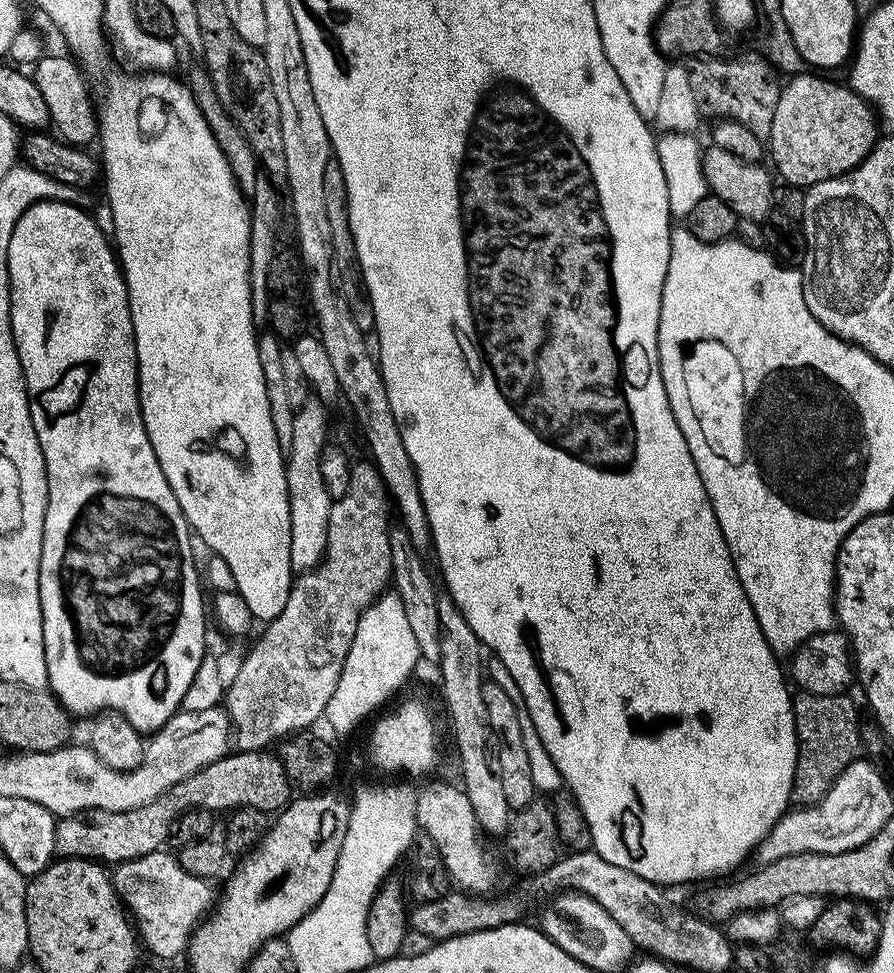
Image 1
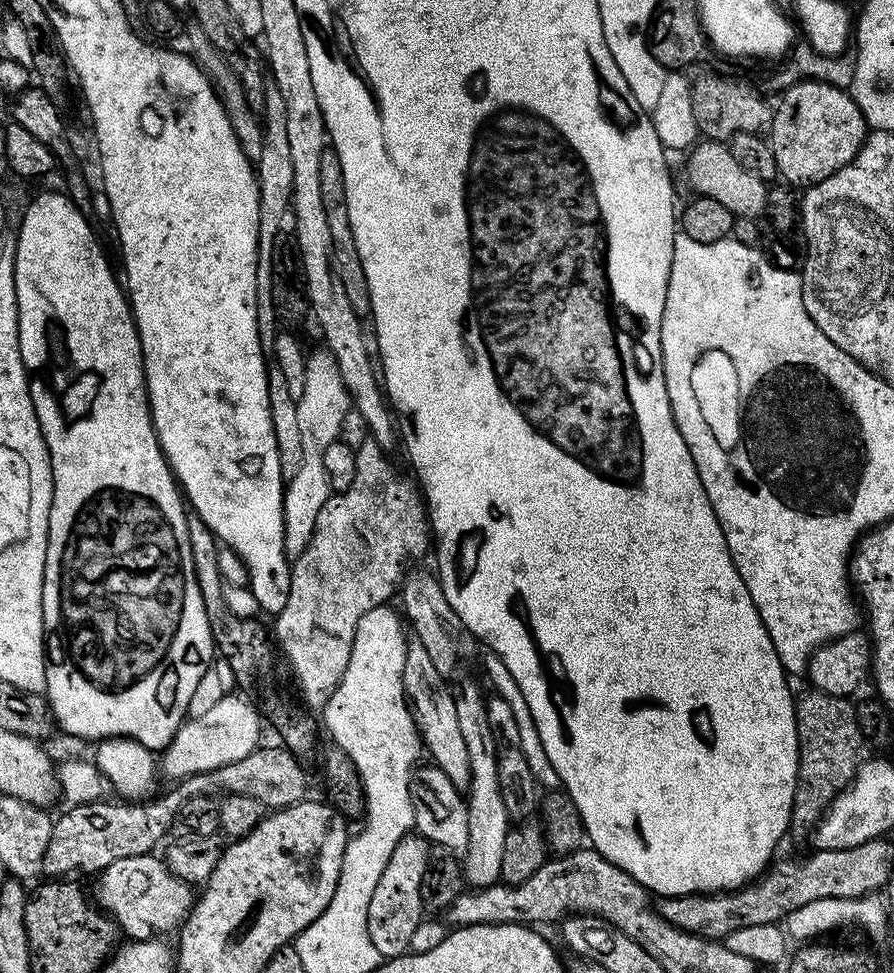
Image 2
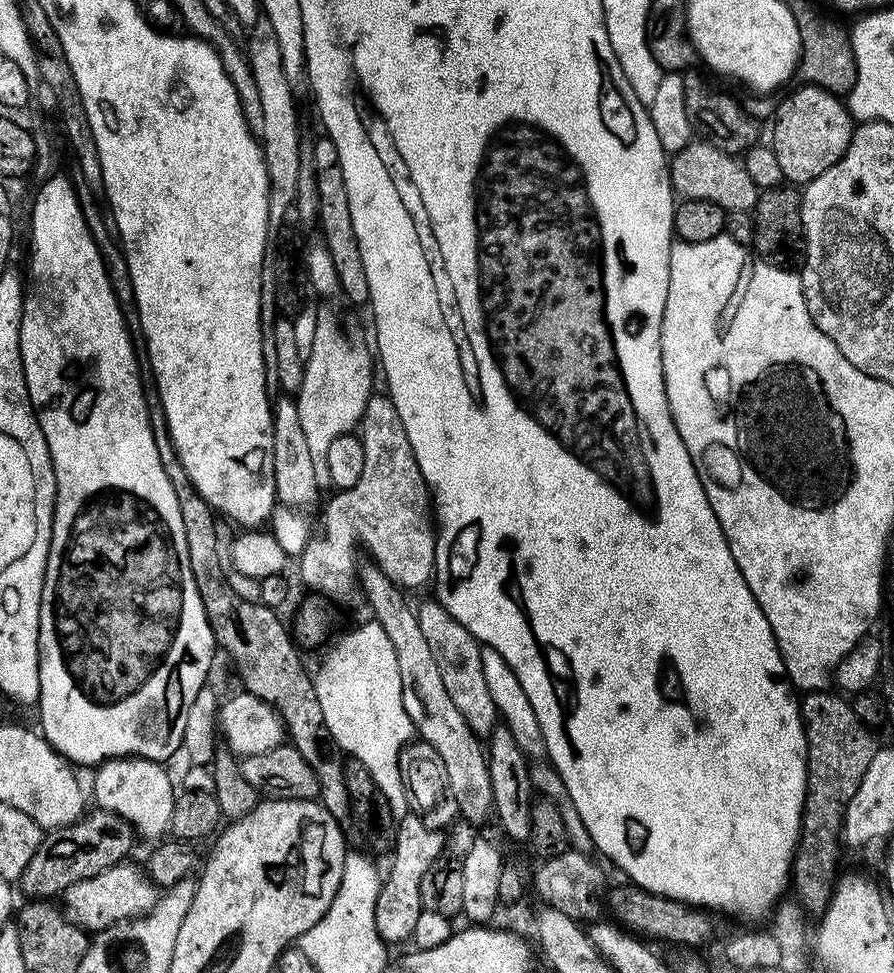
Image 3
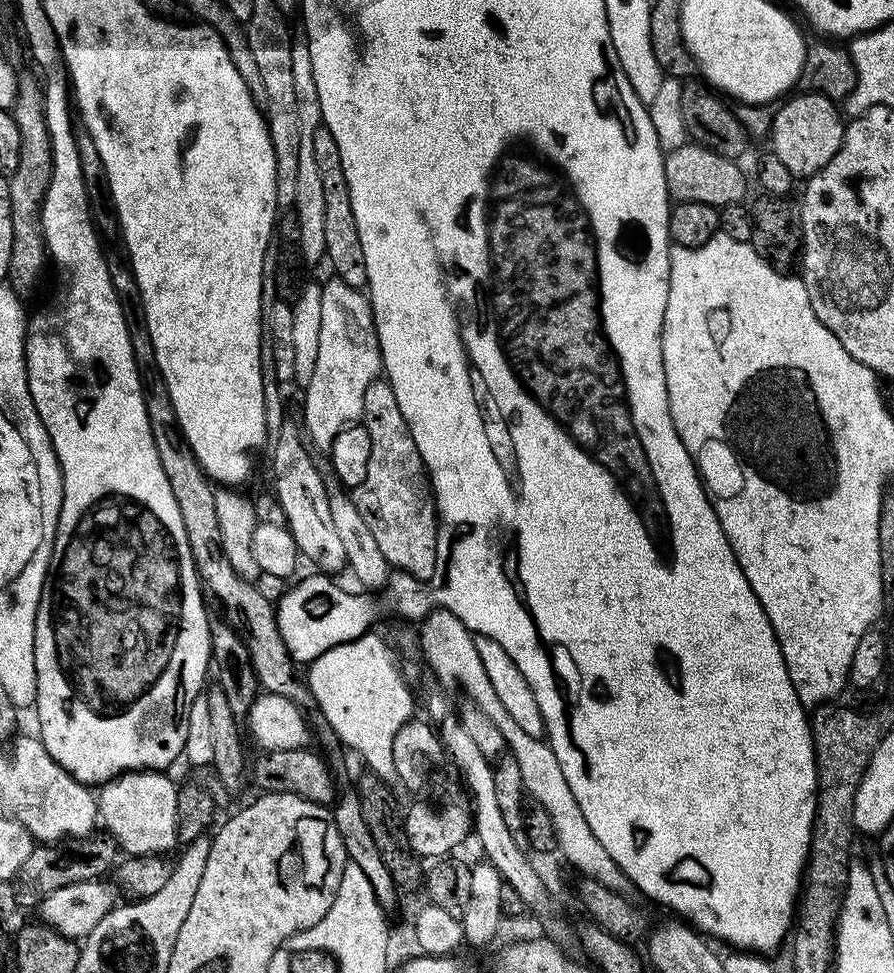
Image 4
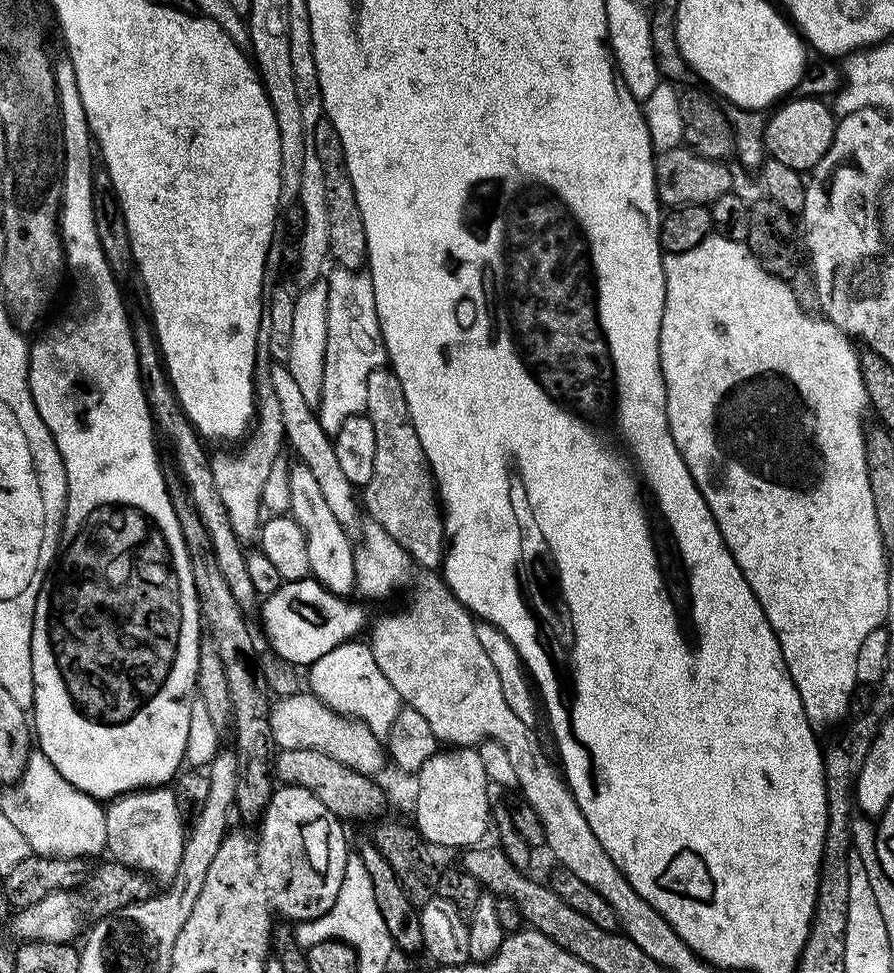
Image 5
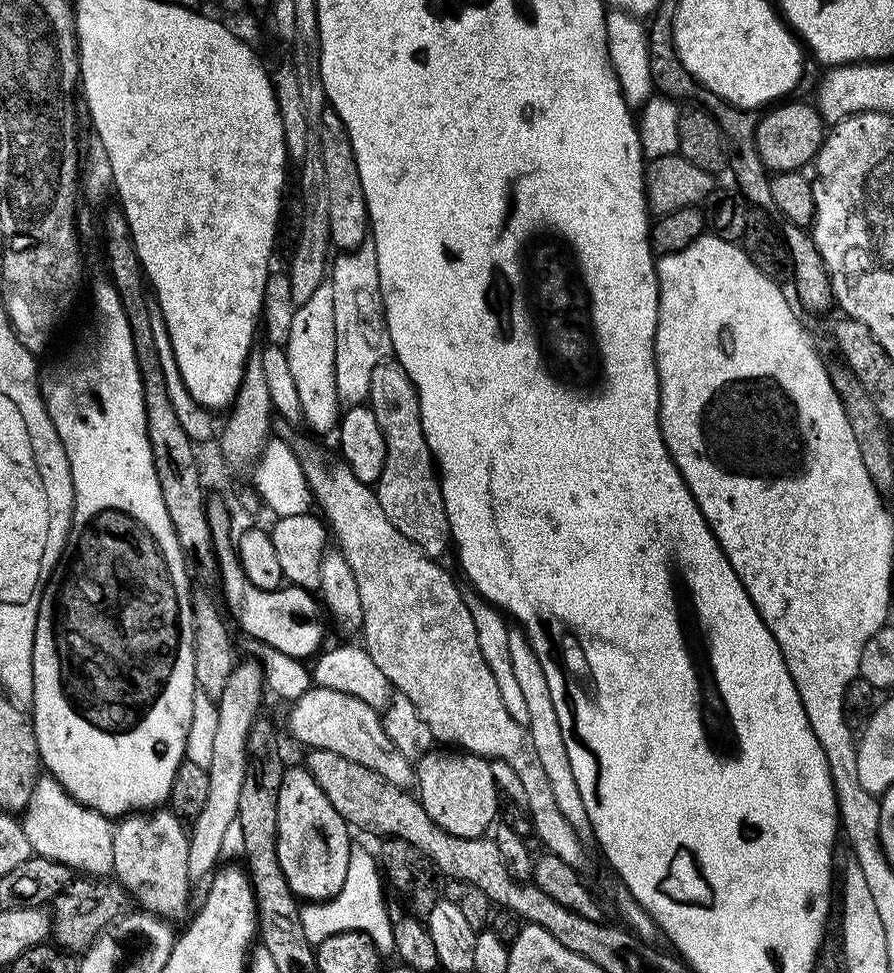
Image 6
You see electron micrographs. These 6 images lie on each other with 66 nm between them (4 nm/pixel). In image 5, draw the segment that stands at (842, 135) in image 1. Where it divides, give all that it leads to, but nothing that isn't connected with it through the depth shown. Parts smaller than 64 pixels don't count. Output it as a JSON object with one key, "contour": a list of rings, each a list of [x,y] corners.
{"contour":[[[815,98],[816,100],[792,100],[781,103],[776,113],[767,117],[766,123],[762,128],[762,147],[763,151],[769,157],[778,162],[782,162],[786,166],[790,166],[800,173],[807,173],[809,170],[816,167],[818,162],[822,162],[822,154],[826,154],[826,150],[830,150],[830,142],[834,142],[834,130],[838,123],[837,117],[834,115],[833,109],[828,108],[823,104],[823,99]]]}

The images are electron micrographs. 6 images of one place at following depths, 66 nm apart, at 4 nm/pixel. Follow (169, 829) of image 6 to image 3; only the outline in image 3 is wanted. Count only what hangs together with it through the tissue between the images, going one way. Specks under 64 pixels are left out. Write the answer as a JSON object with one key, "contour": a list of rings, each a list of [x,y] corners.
{"contour":[[[141,756],[105,760],[95,769],[92,792],[90,788],[91,799],[92,796],[96,799],[97,809],[121,816],[137,837],[145,836],[151,842],[159,841],[171,829],[174,802],[178,795],[177,789],[172,789],[172,780],[164,768],[167,767],[163,763],[143,760]]]}

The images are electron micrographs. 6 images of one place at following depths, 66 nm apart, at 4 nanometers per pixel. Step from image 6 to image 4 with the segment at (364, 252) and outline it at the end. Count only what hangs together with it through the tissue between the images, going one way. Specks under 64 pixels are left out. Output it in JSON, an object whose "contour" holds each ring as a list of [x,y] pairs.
{"contour":[[[335,278],[323,281],[322,322],[318,358],[304,393],[302,428],[313,449],[331,448],[334,438],[362,417],[362,401],[370,382],[381,375],[380,343],[372,317],[372,301],[361,289]]]}

